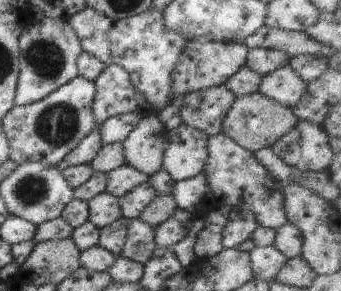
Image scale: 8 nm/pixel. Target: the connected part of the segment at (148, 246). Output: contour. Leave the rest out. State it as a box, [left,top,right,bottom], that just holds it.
[120,218,156,265]

